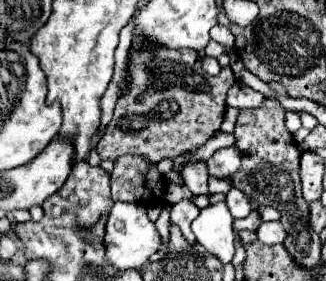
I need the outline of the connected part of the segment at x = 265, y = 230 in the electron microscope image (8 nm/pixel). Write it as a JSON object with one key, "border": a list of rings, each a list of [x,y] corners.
{"border":[[[270,221],[270,223],[262,223],[258,229],[258,241],[266,243],[266,245],[276,245],[276,243],[284,243],[286,239],[286,231],[282,227],[280,221]]]}

